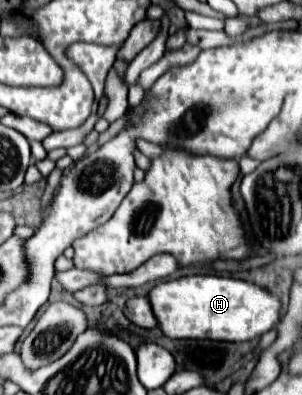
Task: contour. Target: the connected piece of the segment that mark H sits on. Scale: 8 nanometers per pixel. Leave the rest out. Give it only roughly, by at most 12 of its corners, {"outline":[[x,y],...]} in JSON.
{"outline":[[184,276],[148,294],[172,338],[246,342],[272,330],[274,292]]}

